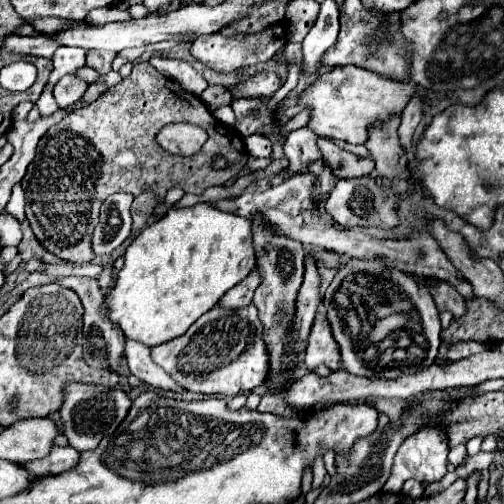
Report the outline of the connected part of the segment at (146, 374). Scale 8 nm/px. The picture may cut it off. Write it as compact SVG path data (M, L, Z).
M126 340L126 360L128 360L130 372L136 378L140 378L142 382L146 382L146 384L150 384L154 388L162 388L162 390L184 392L184 388L180 388L158 364L152 362L148 346L144 346L140 342Z

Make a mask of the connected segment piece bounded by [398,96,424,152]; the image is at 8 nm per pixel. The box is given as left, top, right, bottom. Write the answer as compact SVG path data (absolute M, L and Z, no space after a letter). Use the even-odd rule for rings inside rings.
M414 96L410 100L410 106L404 108L402 122L400 122L400 128L398 128L398 140L400 140L400 146L402 146L404 152L408 152L412 148L412 136L414 136L416 126L422 122L422 114L424 114L422 98Z

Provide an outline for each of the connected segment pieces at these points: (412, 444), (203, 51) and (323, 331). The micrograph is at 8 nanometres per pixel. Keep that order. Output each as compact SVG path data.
M434 424L434 426L422 428L414 436L406 438L402 442L402 446L398 448L398 452L394 456L394 464L392 464L390 476L382 491L388 493L401 492L403 483L409 478L418 478L424 484L438 482L446 474L448 452L450 452L450 446L448 446L448 436L446 436L446 426Z
M270 26L266 28L264 32L258 32L258 34L234 34L234 36L224 36L220 32L216 34L210 34L210 36L200 36L192 42L190 46L190 54L206 64L210 70L214 72L222 72L222 74L228 74L228 72L234 72L242 66L250 66L250 64L258 64L258 62L266 62L270 60L278 48L282 48L286 44L286 32L282 26Z
M318 316L314 320L308 348L306 348L306 366L314 370L318 364L326 364L330 370L340 368L340 348L332 338L332 328L328 326L326 316Z

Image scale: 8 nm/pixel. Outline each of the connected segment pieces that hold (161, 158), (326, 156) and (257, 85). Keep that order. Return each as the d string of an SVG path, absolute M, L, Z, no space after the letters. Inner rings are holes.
M142 62L140 66L134 66L132 74L124 78L120 84L112 86L106 94L102 94L96 102L74 110L66 118L62 118L44 138L38 142L38 150L34 156L34 162L28 166L26 176L22 178L22 188L26 194L26 218L30 222L30 228L36 236L36 240L54 256L60 260L72 262L72 264L86 264L94 258L90 238L92 230L98 222L98 210L100 204L114 192L130 192L132 196L138 196L146 190L152 190L156 196L156 202L162 204L164 196L170 188L180 188L190 194L202 194L210 186L222 186L230 178L242 172L244 164L248 160L248 150L244 146L244 138L234 132L232 128L224 126L222 122L216 122L216 118L210 114L206 104L190 94L184 92L176 82L162 76L154 66L148 62ZM174 122L198 122L204 124L204 130L208 132L208 140L204 148L194 156L172 156L162 146L156 144L156 134L160 128L174 124ZM222 156L230 162L228 168L218 170L212 166L214 158Z
M326 138L318 140L318 146L322 150L322 160L330 164L336 178L362 178L374 172L372 158L360 158L346 150L340 150L334 142Z
M260 72L260 76L254 76L252 80L240 84L232 90L234 96L272 96L280 88L280 78L274 72Z

